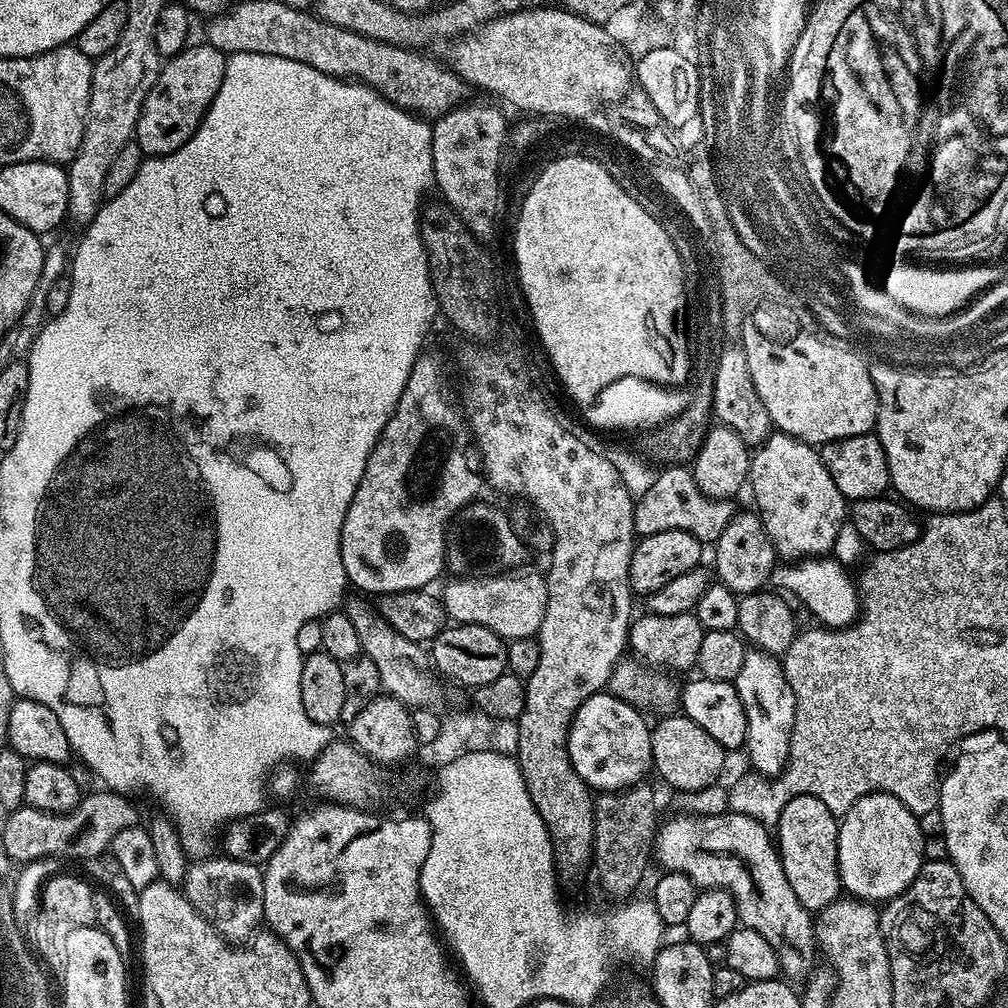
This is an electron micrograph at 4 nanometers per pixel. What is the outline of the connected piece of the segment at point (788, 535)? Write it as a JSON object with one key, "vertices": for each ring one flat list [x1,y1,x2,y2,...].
{"vertices":[[773,431,768,439,751,453,748,478,752,496,756,499,755,511,760,517,765,534,776,548,777,557,789,556,790,559,796,560,799,556,820,558,831,553,838,530,846,521,846,501,838,486,834,486,834,478,830,478,826,466,820,460,819,451,813,445,795,440,793,436,782,431]]}

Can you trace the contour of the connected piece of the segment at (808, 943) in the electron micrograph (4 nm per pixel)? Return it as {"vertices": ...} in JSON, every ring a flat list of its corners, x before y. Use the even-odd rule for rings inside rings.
{"vertices":[[734,811,720,813,717,816,701,814,683,814,659,825,654,845,654,856,660,859,661,869,669,872,681,872,695,882,700,890,719,890,728,892,736,904,736,915,739,923,745,928,754,930,774,946,780,955,780,967,789,981,796,982,807,977,818,958,816,926,813,913,804,909,790,883,783,873,780,853,773,837,768,837,769,829,761,824,755,816,743,816]]}

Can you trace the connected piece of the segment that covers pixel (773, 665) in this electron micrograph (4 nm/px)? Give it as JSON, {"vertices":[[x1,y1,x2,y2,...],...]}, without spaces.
{"vertices":[[748,650,742,670,734,681,738,698,746,710,746,753,761,777,776,778,788,766,790,738,796,725,796,699,790,682,786,682,784,665,777,657,759,650]]}

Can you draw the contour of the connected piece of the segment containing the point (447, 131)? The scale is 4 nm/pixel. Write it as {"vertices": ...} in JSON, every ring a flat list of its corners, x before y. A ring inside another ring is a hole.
{"vertices":[[461,102,439,117,432,129,432,174,435,187,444,195,443,203,477,238,485,238,496,224,496,203,500,200,500,148,506,121,492,104]]}

